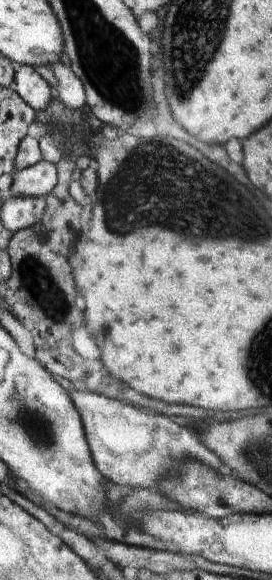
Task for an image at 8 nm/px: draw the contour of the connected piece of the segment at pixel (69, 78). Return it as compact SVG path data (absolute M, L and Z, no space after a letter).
M62 63L53 64L53 66L49 66L49 69L57 78L58 98L63 104L74 110L82 108L86 104L86 94L81 80L77 78L76 74L73 74L73 69L63 66Z

